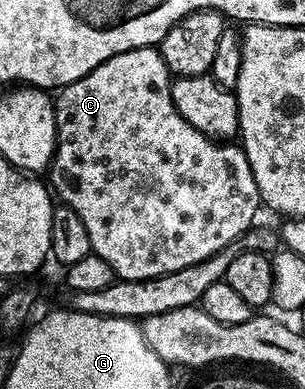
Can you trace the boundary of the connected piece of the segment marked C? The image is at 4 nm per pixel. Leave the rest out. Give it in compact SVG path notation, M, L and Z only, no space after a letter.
M142 47L109 57L109 61L85 73L85 77L62 88L55 99L57 141L55 142L55 155L51 158L49 168L50 186L58 202L62 206L73 209L73 213L81 217L81 222L89 232L92 252L97 257L101 257L101 261L109 261L109 265L115 270L120 280L160 278L165 274L175 273L191 265L197 265L199 262L205 262L207 258L212 258L226 246L242 240L243 236L252 229L255 214L258 213L259 207L261 208L257 181L253 177L253 169L249 169L249 161L245 157L242 146L232 145L227 141L216 142L205 133L193 129L193 125L189 125L189 121L185 121L185 117L181 117L181 113L177 113L173 105L172 82L173 76L168 71L165 61L159 56L158 50L155 47Z

